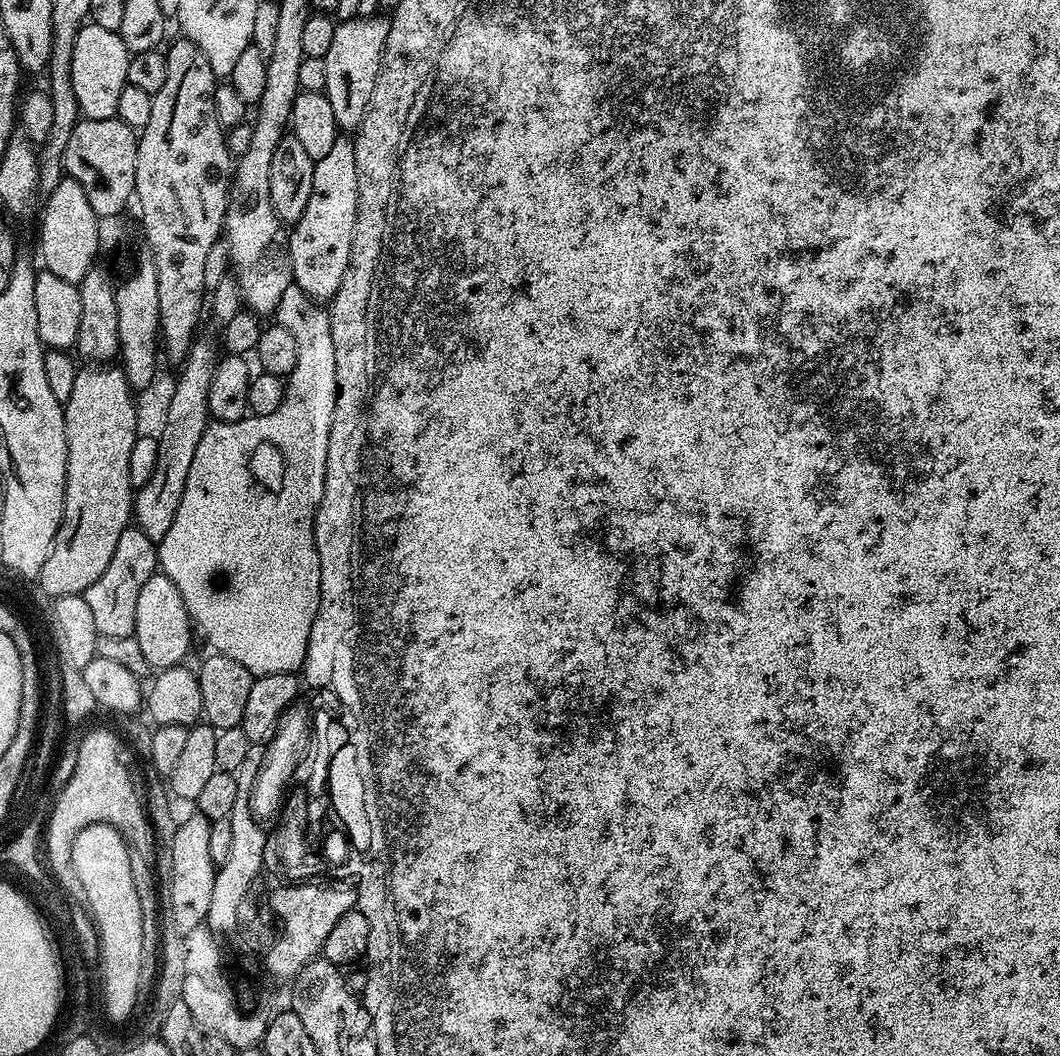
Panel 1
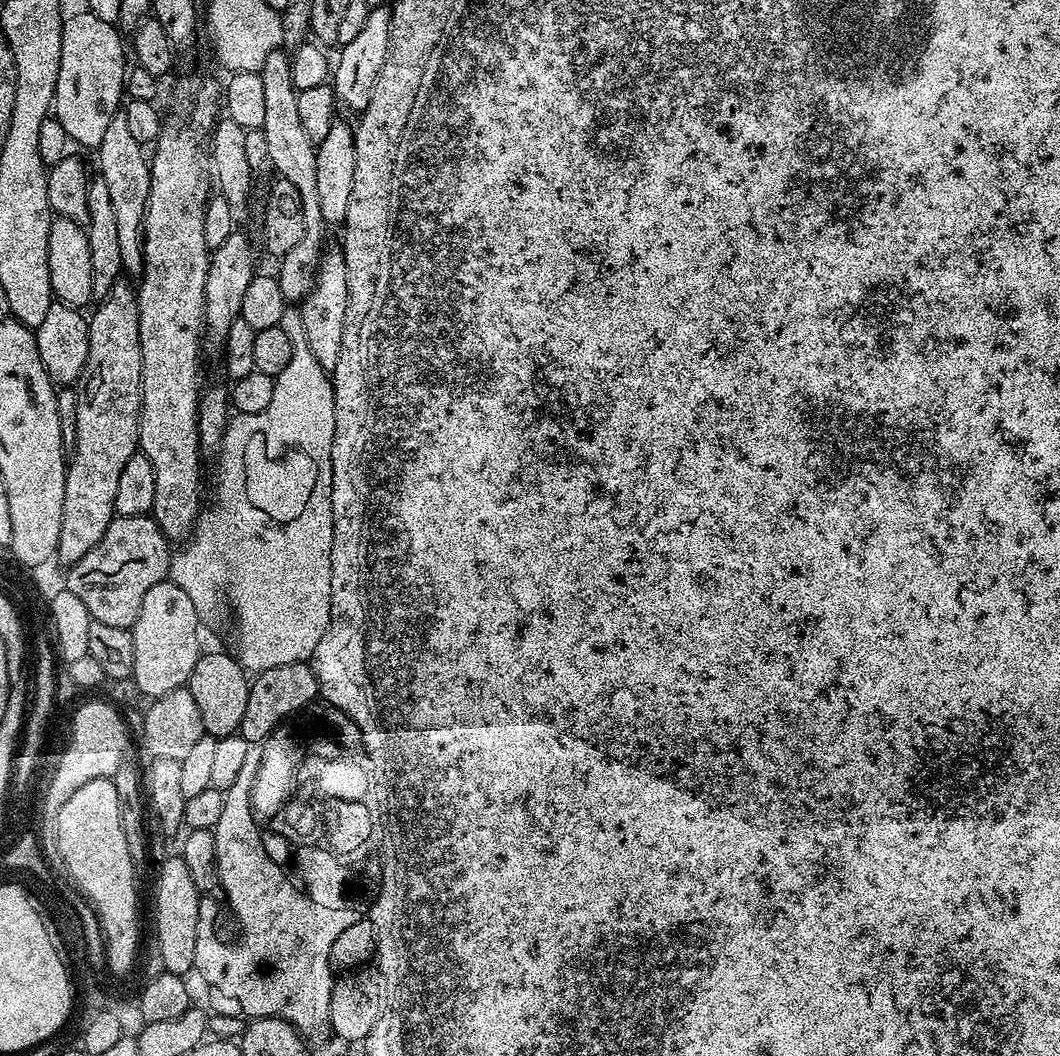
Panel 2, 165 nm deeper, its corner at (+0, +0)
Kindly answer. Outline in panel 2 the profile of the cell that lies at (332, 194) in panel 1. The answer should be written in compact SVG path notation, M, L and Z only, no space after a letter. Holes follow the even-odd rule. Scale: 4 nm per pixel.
M325 251L317 266L312 288L299 305L302 327L306 330L306 343L310 346L310 354L318 360L318 366L332 373L338 362L338 354L342 350L342 330L346 322L346 302L348 301L348 275L344 265L343 251Z

